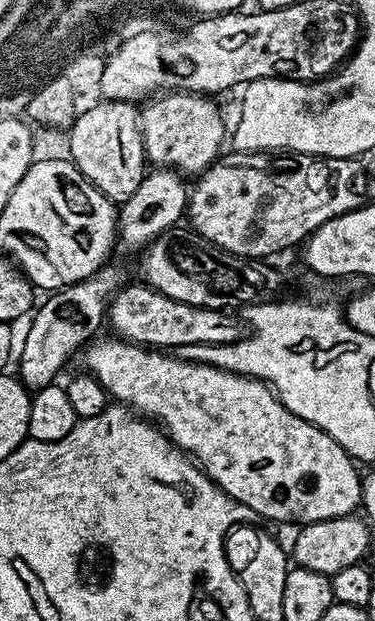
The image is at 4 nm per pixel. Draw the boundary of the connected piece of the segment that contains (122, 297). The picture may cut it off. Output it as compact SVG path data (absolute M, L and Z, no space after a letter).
M123 285L108 303L108 326L115 330L111 331L119 339L147 348L178 350L184 346L232 343L245 335L244 322L239 315L190 306L158 293L151 286L137 285Z

